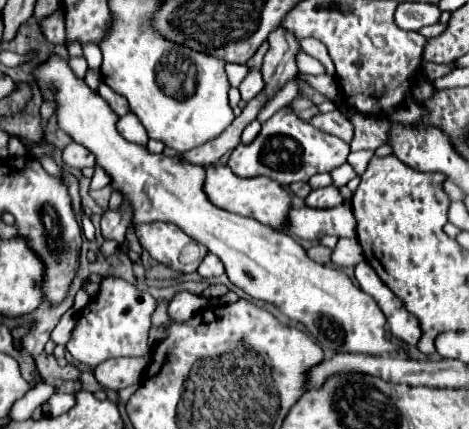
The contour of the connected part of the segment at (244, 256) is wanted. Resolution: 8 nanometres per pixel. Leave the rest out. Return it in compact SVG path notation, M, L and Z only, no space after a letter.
M50 54L46 62L32 70L32 76L42 92L42 100L56 104L54 114L58 128L96 156L96 166L110 176L110 186L120 192L124 202L132 208L134 226L146 222L176 224L224 262L232 284L256 300L276 304L290 320L302 322L314 340L326 348L372 356L402 352L402 348L386 336L382 310L366 292L352 284L348 274L332 264L310 260L304 248L288 234L212 206L202 194L202 166L190 164L180 156L170 158L164 154L152 154L146 146L128 142L116 130L118 116L110 110L108 102L78 78L62 56Z

